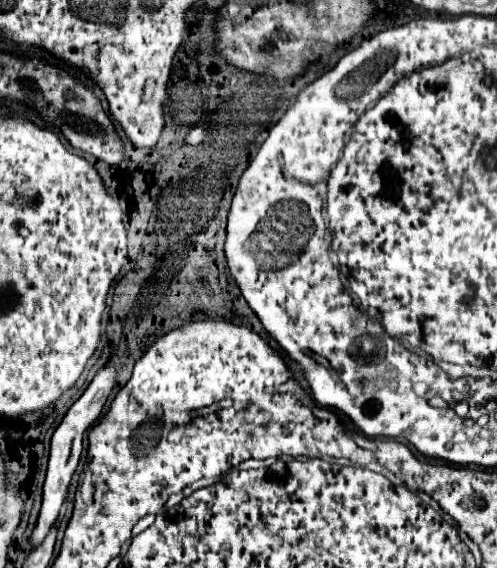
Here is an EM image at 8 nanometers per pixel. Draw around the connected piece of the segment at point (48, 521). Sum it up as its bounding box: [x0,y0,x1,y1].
[30,367,116,549]

